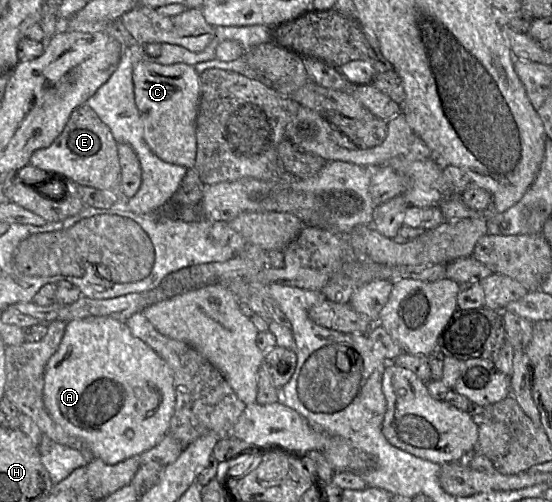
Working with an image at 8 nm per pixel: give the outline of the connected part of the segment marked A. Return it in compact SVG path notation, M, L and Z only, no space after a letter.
M112 317L67 322L59 347L44 370L44 405L51 418L109 465L140 456L157 445L169 431L175 400L173 373L167 362L135 337L126 322Z

